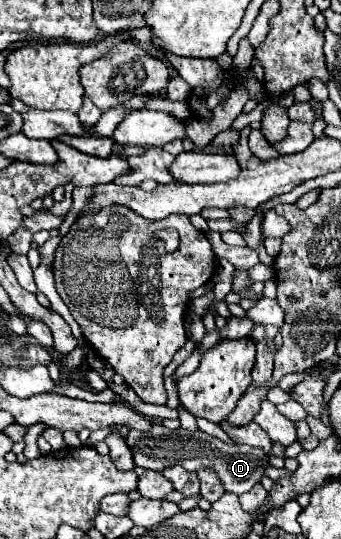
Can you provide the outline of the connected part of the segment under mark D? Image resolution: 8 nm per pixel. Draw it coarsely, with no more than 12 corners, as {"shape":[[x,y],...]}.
{"shape":[[160,423],[130,431],[136,467],[212,467],[236,495],[262,479],[266,455]]}

